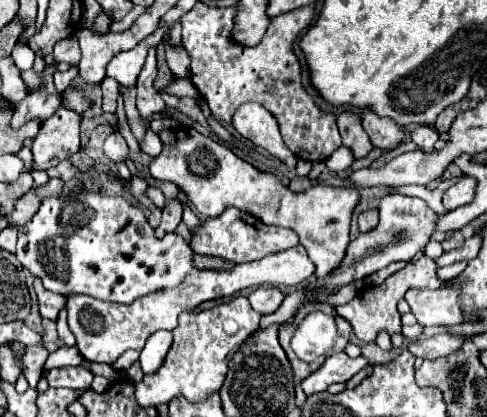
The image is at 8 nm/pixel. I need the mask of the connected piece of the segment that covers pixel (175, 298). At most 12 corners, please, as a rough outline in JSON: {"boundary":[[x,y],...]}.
{"boundary":[[295,248],[195,270],[133,304],[67,298],[79,354],[113,364],[181,312],[245,288],[297,286],[315,272]]}

